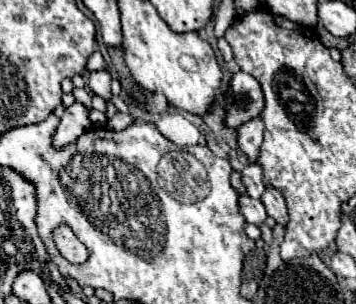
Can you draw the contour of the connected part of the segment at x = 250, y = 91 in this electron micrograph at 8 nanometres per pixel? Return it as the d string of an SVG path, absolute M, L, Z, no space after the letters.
M236 71L230 79L230 91L232 93L224 93L224 125L228 129L238 129L244 123L260 117L264 109L264 93L252 75Z

